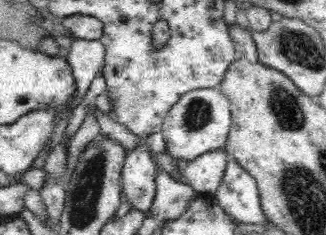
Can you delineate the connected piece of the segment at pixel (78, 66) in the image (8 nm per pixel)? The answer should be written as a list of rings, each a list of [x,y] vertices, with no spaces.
[[[74,38],[71,43],[70,51],[66,61],[71,66],[73,77],[76,83],[76,96],[60,107],[56,120],[54,120],[54,128],[64,118],[68,120],[69,114],[82,102],[82,98],[86,96],[91,82],[102,75],[102,69],[105,63],[106,47],[101,40],[88,41],[84,39]]]

